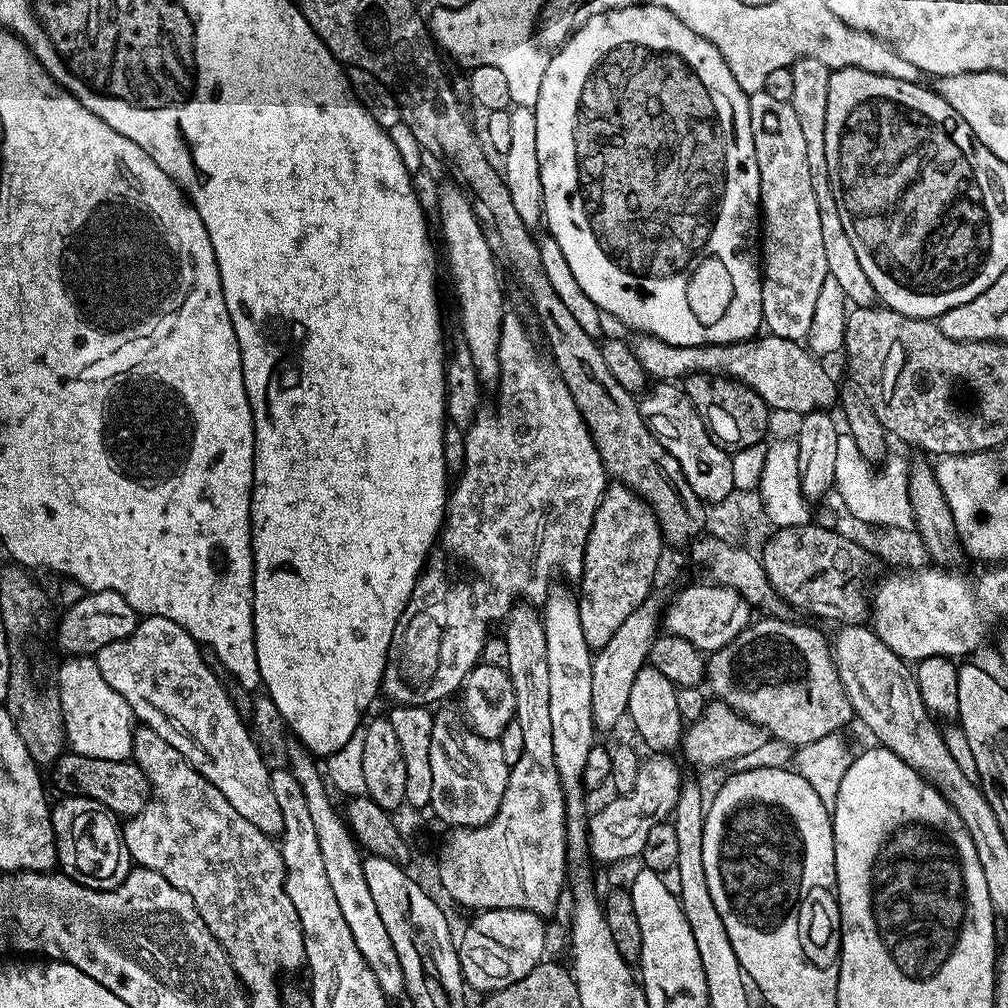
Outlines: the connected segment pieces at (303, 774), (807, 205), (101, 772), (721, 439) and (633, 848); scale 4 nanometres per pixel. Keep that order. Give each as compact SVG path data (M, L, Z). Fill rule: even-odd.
M288 744L288 763L294 778L298 778L298 786L302 786L302 794L306 794L306 806L310 809L310 822L314 822L314 834L318 834L318 850L322 850L322 863L326 866L326 878L334 889L334 898L342 910L342 918L346 918L346 926L350 926L350 934L354 934L354 946L366 958L370 970L374 970L374 978L378 978L378 986L385 997L405 995L404 975L398 962L398 954L394 950L394 942L390 942L390 933L374 907L374 898L370 894L370 886L366 886L366 874L361 849L352 835L345 817L336 813L332 800L328 797L329 785L325 773L303 744Z
M753 92L749 95L750 130L754 134L754 154L758 158L758 174L760 175L760 210L762 213L762 314L763 327L778 338L807 341L810 321L814 319L814 305L818 294L822 291L822 282L827 278L826 254L822 251L822 222L818 219L818 198L814 198L814 182L810 182L810 162L806 158L806 141L802 138L802 125L798 123L798 114L794 114L789 102L782 102L770 94Z
M68 750L51 765L50 772L53 782L61 788L61 793L97 800L120 818L137 816L152 795L152 785L149 784L146 774L131 759L86 758L86 754Z
M695 372L683 381L682 387L717 444L728 450L737 450L754 447L764 440L770 409L757 392L750 390L750 386L729 380L726 376L707 376Z
M652 754L638 770L634 790L624 795L613 795L613 800L601 812L593 811L588 821L588 850L591 859L600 864L616 864L619 860L639 857L649 831L659 823L667 821L676 811L680 797L682 775L680 768L668 754Z

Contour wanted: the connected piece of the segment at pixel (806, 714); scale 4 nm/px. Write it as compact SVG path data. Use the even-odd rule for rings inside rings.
M795 619L758 620L749 623L738 638L707 657L706 684L712 687L716 695L713 697L728 708L733 708L750 723L763 728L769 737L776 739L777 736L782 743L791 746L818 742L818 738L826 738L844 730L848 723L853 723L852 703L840 681L829 641L824 641L823 634L808 624L796 624Z

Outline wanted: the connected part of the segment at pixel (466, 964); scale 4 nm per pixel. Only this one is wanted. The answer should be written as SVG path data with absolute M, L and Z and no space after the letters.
M489 908L475 913L476 916L468 924L464 937L459 937L458 951L460 954L460 969L464 975L465 985L479 994L497 992L530 974L534 966L538 966L545 959L544 953L544 924L539 916L526 910L517 908Z

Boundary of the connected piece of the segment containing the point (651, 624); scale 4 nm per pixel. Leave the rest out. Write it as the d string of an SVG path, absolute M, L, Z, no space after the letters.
M645 602L618 626L614 638L606 642L592 658L592 677L590 678L590 702L592 718L601 733L608 732L621 719L625 719L630 689L634 686L634 678L638 678L638 670L648 664L648 651L658 637L658 625L662 620L662 608L653 602Z

